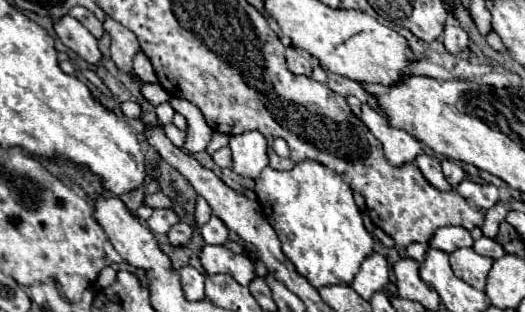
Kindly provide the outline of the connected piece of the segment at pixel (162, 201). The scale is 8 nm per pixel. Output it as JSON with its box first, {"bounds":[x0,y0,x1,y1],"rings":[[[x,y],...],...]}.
{"bounds":[140,191,172,209],"rings":[[[158,191],[158,193],[154,193],[154,195],[144,195],[144,199],[142,199],[140,205],[152,207],[152,209],[158,209],[158,207],[166,207],[166,209],[170,209],[170,207],[172,207],[172,199],[170,199],[170,195]]]}

